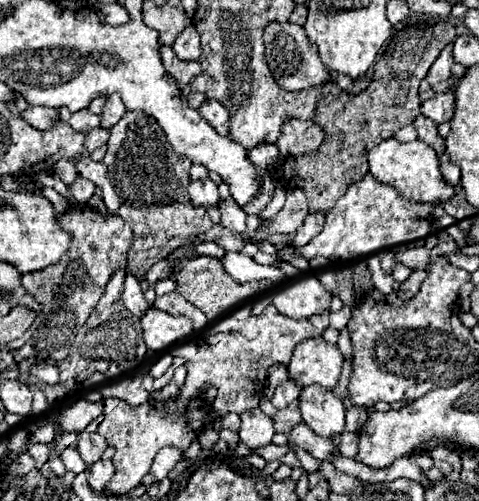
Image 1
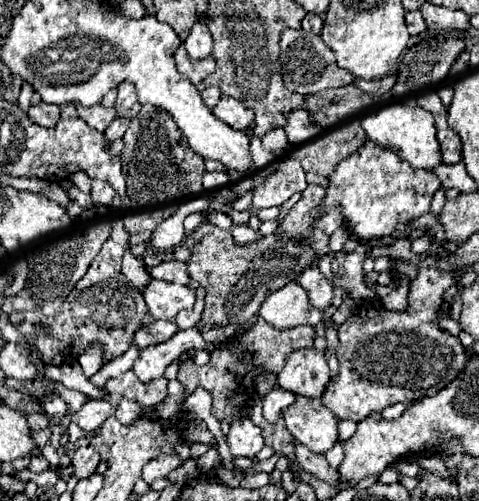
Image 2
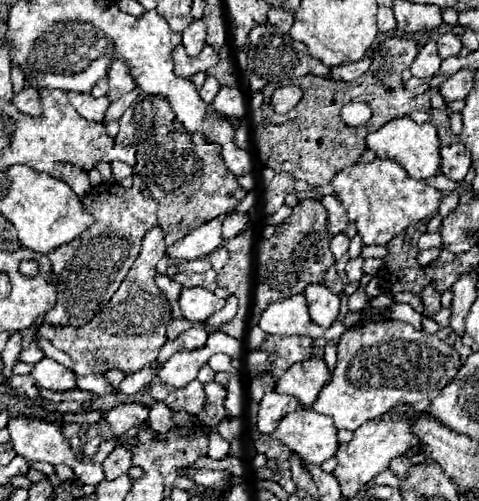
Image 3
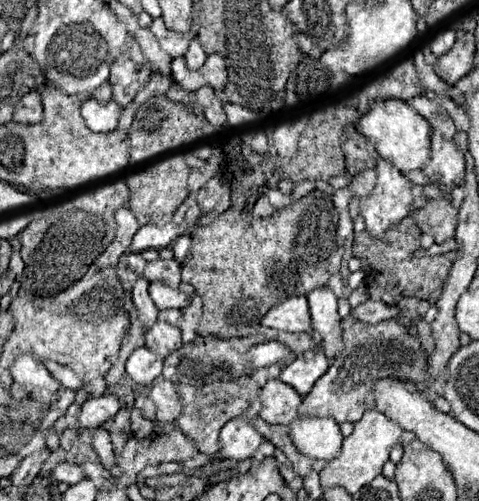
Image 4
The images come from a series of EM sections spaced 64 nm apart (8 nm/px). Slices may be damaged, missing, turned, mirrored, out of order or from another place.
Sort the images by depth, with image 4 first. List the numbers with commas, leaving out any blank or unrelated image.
4, 3, 2, 1

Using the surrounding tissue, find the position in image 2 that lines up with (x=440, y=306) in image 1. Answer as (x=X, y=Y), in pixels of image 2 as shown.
(x=428, y=311)

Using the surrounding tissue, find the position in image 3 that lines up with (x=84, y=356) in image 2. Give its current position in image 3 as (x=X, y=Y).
(x=115, y=364)

